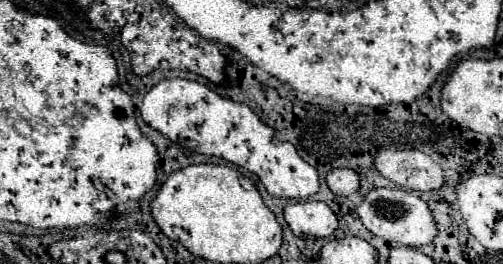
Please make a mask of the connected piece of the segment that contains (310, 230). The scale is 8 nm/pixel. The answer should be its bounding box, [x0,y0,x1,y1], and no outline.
[284,202,338,238]

